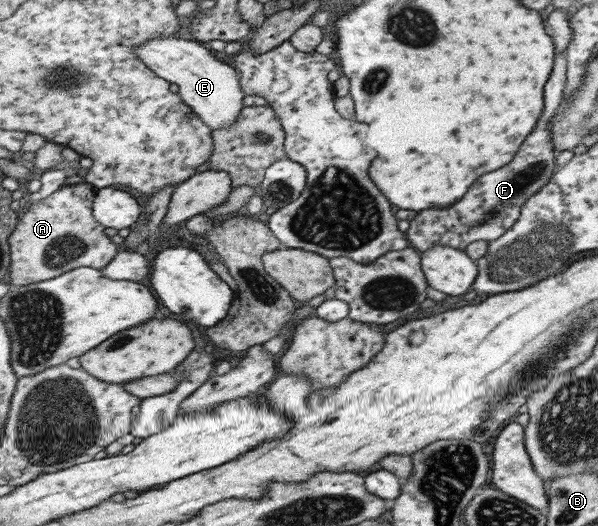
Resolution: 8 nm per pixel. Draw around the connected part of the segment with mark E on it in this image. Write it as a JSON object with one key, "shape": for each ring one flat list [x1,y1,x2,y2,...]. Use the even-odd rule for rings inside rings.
{"shape":[[173,35,152,39,136,47,134,52,137,59,143,60,149,69,169,83,176,84,184,102,193,107,197,118,211,127,213,131,231,128,246,108,245,91,241,89,242,75,239,75,232,65,215,59,211,51,203,47,201,42]]}

